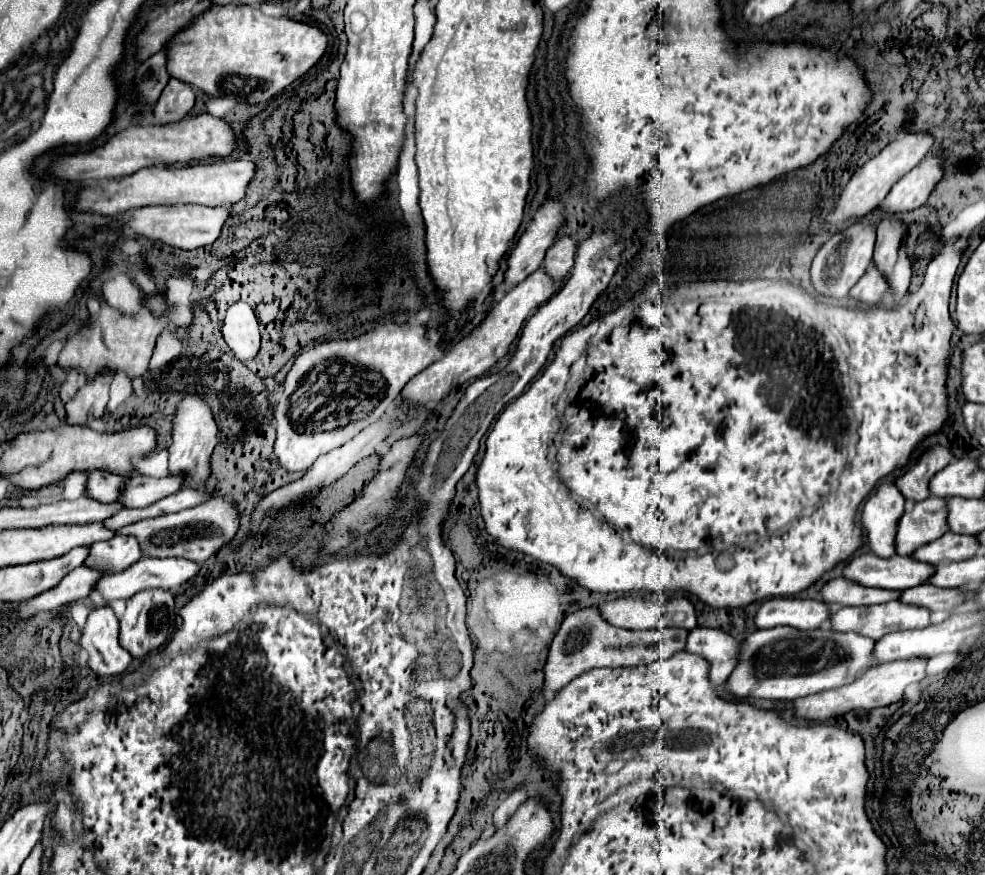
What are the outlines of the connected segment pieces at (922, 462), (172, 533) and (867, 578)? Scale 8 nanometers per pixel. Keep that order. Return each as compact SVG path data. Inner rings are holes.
M933 446L931 450L927 450L919 458L919 462L915 466L907 468L905 474L897 480L899 492L905 498L913 500L913 502L921 502L921 500L929 498L931 496L929 494L929 482L931 482L931 478L939 470L943 470L951 462L951 458L953 458L953 454L947 448Z
M215 496L211 498L211 502L205 502L189 510L181 510L177 514L165 514L159 518L135 522L131 526L125 526L117 534L135 536L145 556L153 556L153 558L175 556L175 558L187 558L197 564L203 564L209 556L217 554L223 546L227 546L235 538L239 526L241 526L241 520L239 520L239 510L235 500L227 496L225 498Z
M873 554L855 556L843 570L843 576L857 584L889 590L907 590L913 586L921 586L933 574L933 564L919 562L909 556L879 558Z

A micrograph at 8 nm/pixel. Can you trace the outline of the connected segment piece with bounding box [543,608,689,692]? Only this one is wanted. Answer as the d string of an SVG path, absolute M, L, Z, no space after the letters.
M585 608L575 614L569 614L557 636L549 646L549 656L543 668L545 692L557 692L565 684L569 684L579 674L593 668L629 668L643 666L657 660L671 658L673 654L685 650L687 630L683 628L667 628L667 630L615 630L615 626L607 626L603 618L599 618L597 608Z

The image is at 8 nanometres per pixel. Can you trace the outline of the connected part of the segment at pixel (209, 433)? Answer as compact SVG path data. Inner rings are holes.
M193 394L183 398L177 404L177 412L173 416L173 444L169 446L169 472L187 472L185 488L203 488L209 478L209 458L213 448L217 446L217 422L205 398L201 394Z

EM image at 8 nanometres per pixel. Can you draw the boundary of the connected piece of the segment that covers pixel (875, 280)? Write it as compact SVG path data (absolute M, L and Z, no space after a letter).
M871 266L871 268L859 278L859 282L851 288L849 294L851 294L855 300L859 300L859 302L863 302L863 304L867 304L867 306L875 306L875 304L879 304L879 298L881 298L881 294L883 294L887 288L889 288L889 284L887 284L887 278L883 276L883 272L877 270L877 266Z

